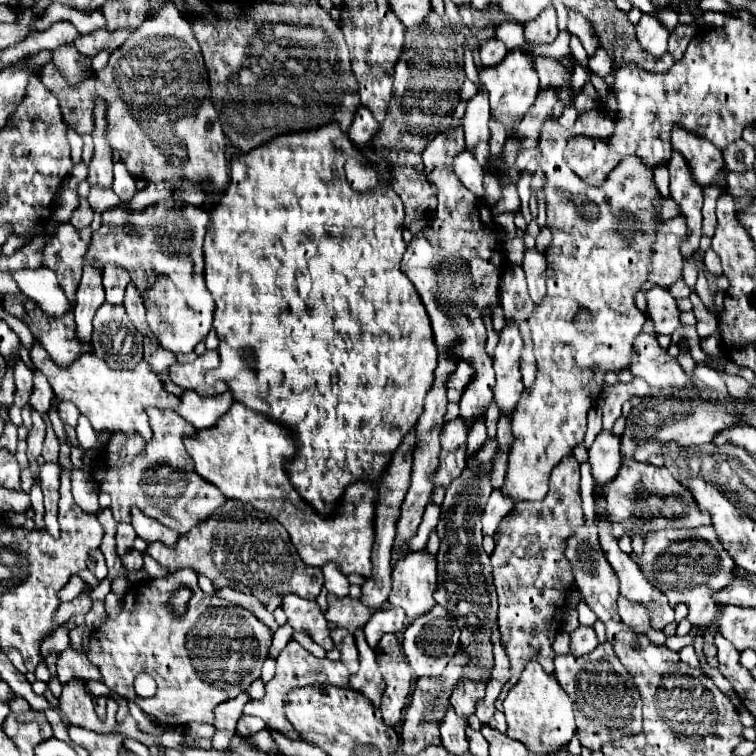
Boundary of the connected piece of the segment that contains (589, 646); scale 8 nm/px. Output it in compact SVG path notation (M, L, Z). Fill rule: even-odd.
M580 625L580 629L570 633L570 651L575 657L584 656L598 646L598 639L593 628Z

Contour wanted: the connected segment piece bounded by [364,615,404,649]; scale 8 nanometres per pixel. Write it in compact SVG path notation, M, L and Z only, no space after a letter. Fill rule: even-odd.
M372 615L372 619L364 625L364 635L372 649L378 647L384 633L398 633L404 627L404 619L374 619L374 617L376 615Z

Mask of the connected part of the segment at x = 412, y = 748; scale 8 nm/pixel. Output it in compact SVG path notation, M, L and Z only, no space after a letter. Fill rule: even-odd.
M458 651L458 653L450 659L450 663L446 665L442 677L428 679L428 681L424 681L424 683L422 683L422 679L418 679L420 685L418 685L418 681L416 681L414 691L412 691L412 697L410 697L410 705L406 707L402 731L400 731L400 739L402 739L400 749L402 749L402 753L406 753L406 755L418 755L424 747L428 747L428 745L440 741L440 737L438 737L440 733L438 733L438 723L436 723L436 719L442 719L444 709L446 709L446 701L450 699L452 687L458 683L458 679L460 679L460 675L462 675L462 665L464 665L464 663L466 663L466 659L464 659L464 655Z

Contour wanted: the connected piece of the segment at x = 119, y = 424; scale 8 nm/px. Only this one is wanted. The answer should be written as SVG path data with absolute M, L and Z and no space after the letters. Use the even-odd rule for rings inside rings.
M34 343L30 351L32 363L48 377L48 383L52 385L58 401L72 401L82 415L86 415L94 427L94 431L110 431L110 433L126 433L126 435L142 435L144 441L152 439L152 429L148 423L146 407L176 407L180 405L180 399L176 395L166 393L160 377L148 369L146 361L140 361L136 369L130 371L114 371L110 369L96 353L82 355L76 359L70 367L58 367L46 349L38 343Z

